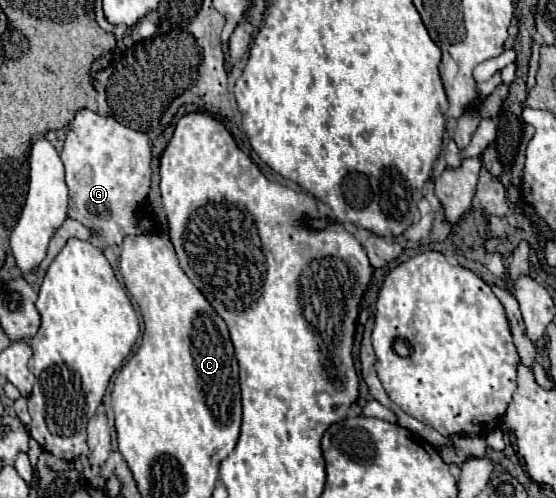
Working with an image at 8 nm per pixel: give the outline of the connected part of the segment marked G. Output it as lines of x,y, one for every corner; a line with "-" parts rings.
79,109
71,121
61,161
69,187
67,217
89,227
103,247
119,245
125,235
155,231
153,215
137,211
151,185
151,139
147,133
129,129
113,117

